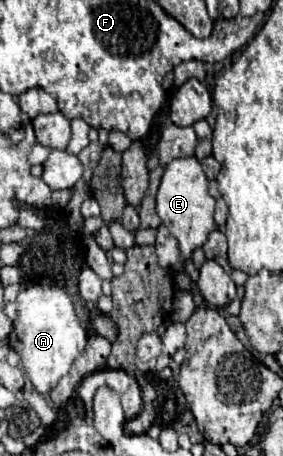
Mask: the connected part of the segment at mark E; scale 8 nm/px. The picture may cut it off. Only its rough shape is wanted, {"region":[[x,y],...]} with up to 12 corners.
{"region":[[194,156],[166,164],[156,214],[182,258],[214,224],[214,198]]}

